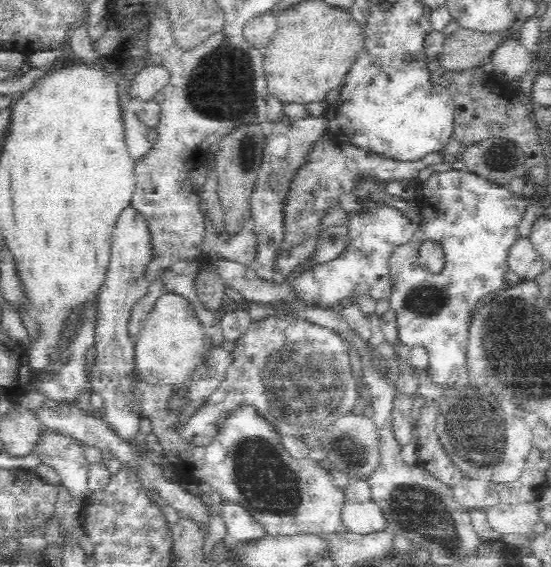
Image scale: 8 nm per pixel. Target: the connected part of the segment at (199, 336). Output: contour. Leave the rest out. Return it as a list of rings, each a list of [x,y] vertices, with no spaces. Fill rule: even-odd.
[[[164,294],[148,314],[139,337],[134,341],[134,376],[150,386],[180,385],[191,380],[192,373],[205,360],[205,330],[189,302],[177,294]]]

